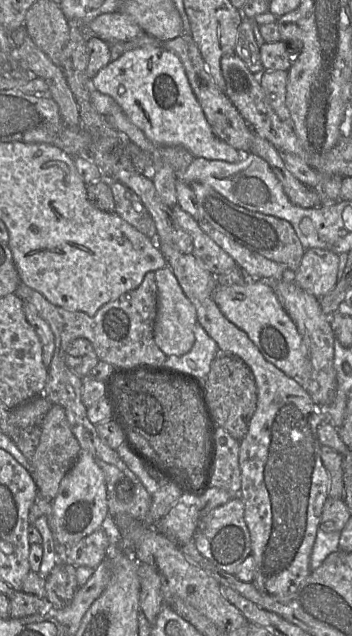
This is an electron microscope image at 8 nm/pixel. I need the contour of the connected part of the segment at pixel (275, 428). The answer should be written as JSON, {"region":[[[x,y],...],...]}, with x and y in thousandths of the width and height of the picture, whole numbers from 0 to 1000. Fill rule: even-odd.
{"region":[[[443,377],[443,382],[474,410],[474,418],[486,421],[503,437],[517,456],[531,469],[543,473],[557,486],[560,508],[568,509],[591,527],[614,538],[628,555],[659,557],[685,563],[713,580],[730,610],[730,638],[707,667],[705,679],[696,687],[682,692],[679,706],[679,734],[685,741],[685,770],[676,780],[693,791],[693,816],[710,836],[716,874],[724,884],[724,899],[719,917],[727,925],[747,934],[773,939],[807,939],[832,936],[849,925],[852,918],[884,901],[881,876],[898,849],[901,835],[906,832],[912,807],[923,788],[932,783],[935,772],[935,748],[932,742],[912,723],[909,708],[912,698],[903,687],[903,671],[929,659],[926,642],[898,635],[869,612],[855,605],[852,597],[838,597],[815,591],[807,585],[759,568],[730,544],[707,533],[705,527],[662,508],[656,508],[625,489],[616,478],[605,472],[605,458],[614,451],[614,436],[591,425],[580,423],[557,409],[548,399],[523,399],[486,388],[480,384],[460,382]]]}

